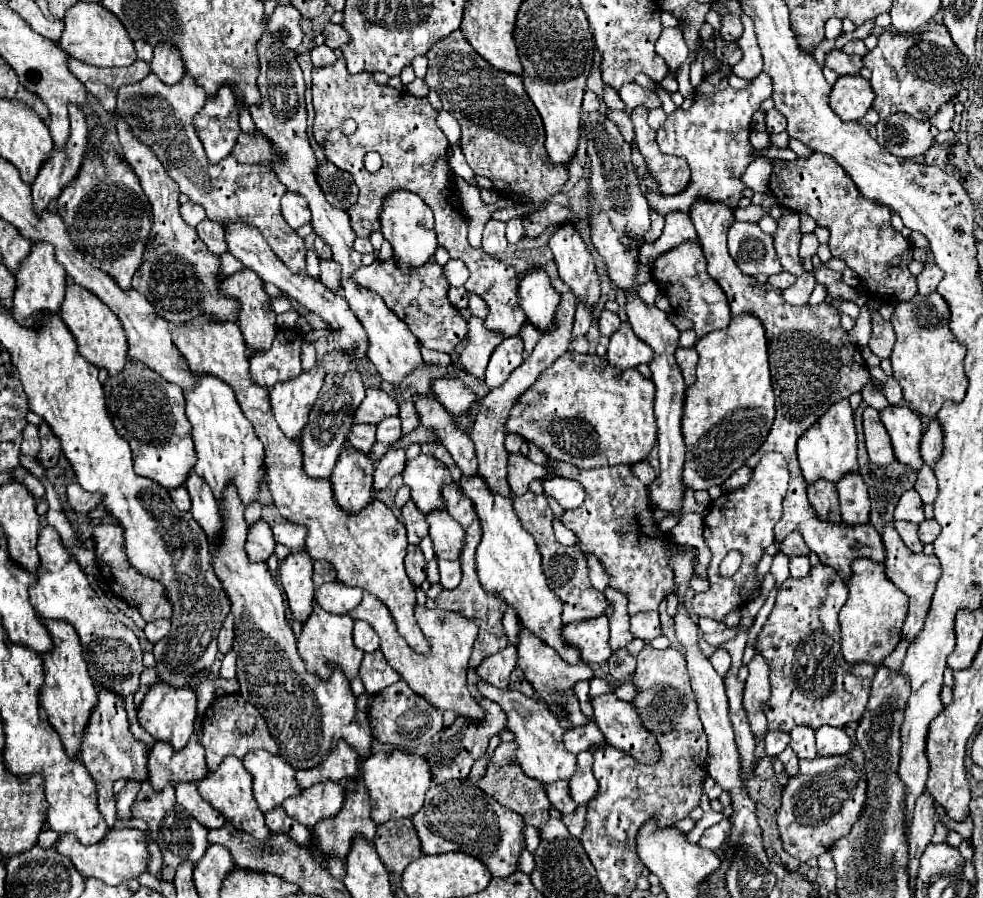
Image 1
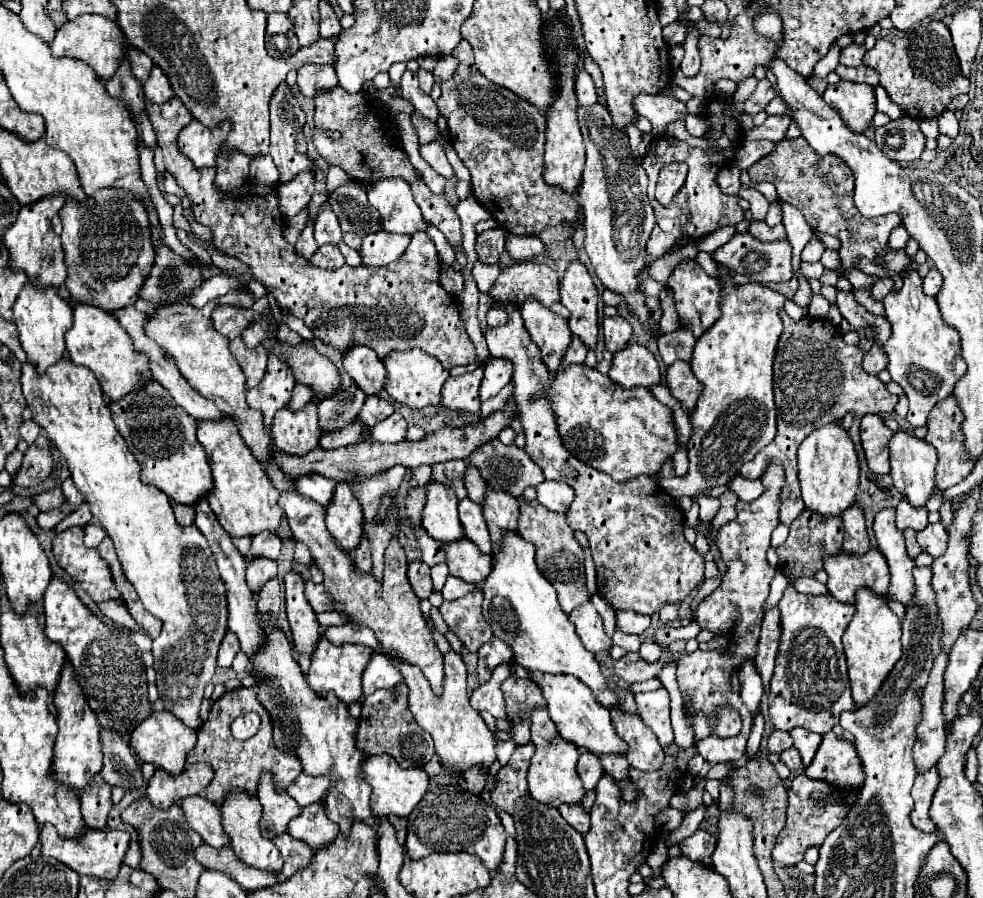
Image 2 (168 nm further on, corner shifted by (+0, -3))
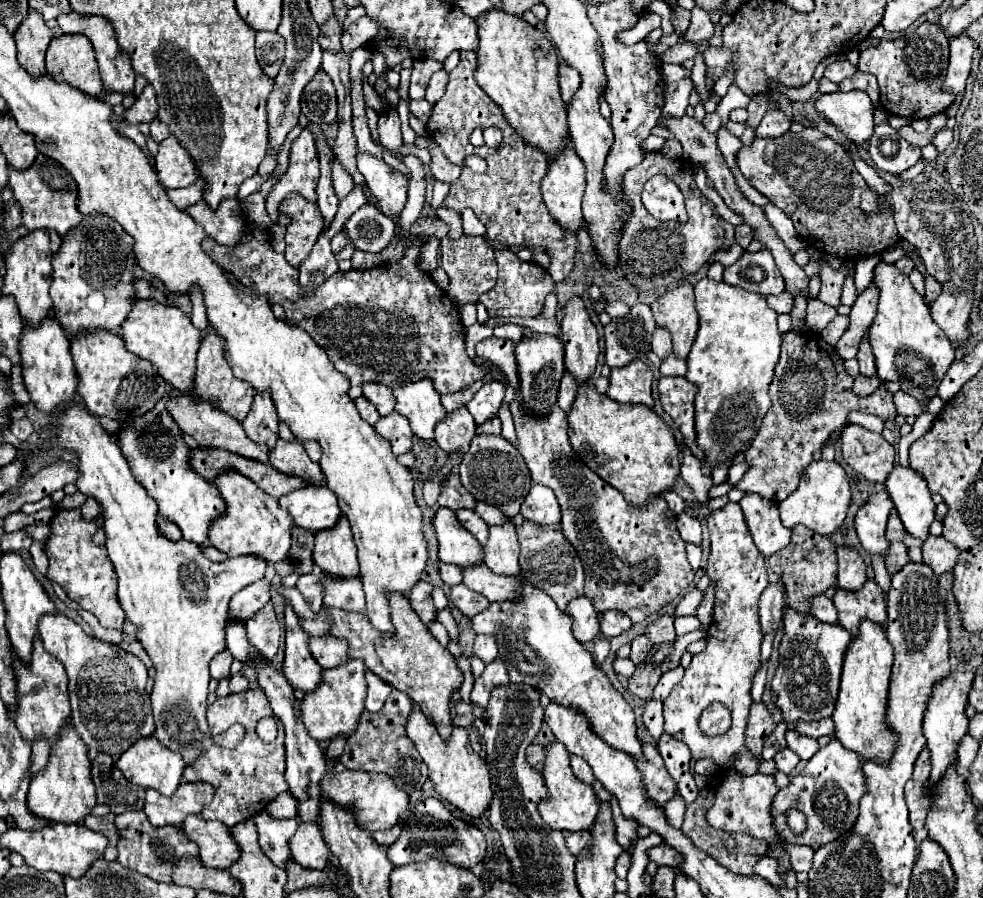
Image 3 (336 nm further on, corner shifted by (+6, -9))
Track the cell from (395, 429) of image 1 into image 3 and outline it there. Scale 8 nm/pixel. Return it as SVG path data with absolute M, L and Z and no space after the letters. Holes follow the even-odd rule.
M394 412L392 416L380 418L374 428L376 428L376 432L378 432L382 438L386 438L386 440L392 442L392 452L394 452L396 456L406 454L406 452L412 450L414 432L412 432L412 428L410 428L408 418L400 416L398 412Z

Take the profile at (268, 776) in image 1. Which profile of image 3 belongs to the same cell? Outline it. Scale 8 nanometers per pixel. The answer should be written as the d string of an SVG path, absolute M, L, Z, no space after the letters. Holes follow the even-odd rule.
M264 812L260 816L252 818L254 824L258 826L260 832L260 848L264 850L264 854L270 856L270 860L284 868L284 864L290 860L290 836L296 832L298 828L298 820L268 820L268 816L264 816Z

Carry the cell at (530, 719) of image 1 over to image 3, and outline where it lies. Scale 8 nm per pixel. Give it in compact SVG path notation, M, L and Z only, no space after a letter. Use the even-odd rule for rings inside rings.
M552 742L546 746L546 766L544 766L542 776L544 776L546 788L550 792L550 798L540 804L540 814L542 814L544 824L552 830L568 830L568 832L590 830L596 820L596 814L600 810L598 796L590 784L586 784L574 776L572 768L570 768L570 754L564 748L564 744Z

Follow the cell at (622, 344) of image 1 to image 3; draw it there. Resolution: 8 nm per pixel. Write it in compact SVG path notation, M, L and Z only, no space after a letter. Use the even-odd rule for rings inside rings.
M636 360L628 364L628 368L612 370L608 396L620 404L644 404L652 408L654 400L650 386L652 370L642 360Z

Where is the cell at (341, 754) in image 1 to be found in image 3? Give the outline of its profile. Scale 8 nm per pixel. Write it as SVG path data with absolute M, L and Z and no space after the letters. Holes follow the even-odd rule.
M288 792L276 796L276 800L272 800L272 804L268 804L266 812L272 818L296 818L296 804L292 804L292 796L288 796Z

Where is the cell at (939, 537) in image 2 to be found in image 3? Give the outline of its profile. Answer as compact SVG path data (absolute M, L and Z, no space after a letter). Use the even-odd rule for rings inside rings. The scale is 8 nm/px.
M930 536L924 546L924 562L932 566L934 574L940 576L942 572L950 572L958 562L958 548L950 542L946 542L942 536Z

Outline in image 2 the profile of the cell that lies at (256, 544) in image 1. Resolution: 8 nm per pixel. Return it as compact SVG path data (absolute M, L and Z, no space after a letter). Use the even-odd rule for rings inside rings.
M262 556L246 558L246 582L254 594L260 592L260 588L264 586L264 582L270 576L276 576L276 562L274 560L262 558Z

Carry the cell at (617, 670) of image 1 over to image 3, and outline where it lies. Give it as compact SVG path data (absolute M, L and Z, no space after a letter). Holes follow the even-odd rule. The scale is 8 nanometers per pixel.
M644 662L636 668L634 676L628 680L628 690L642 700L652 700L652 690L658 684L660 676L662 676L660 666Z

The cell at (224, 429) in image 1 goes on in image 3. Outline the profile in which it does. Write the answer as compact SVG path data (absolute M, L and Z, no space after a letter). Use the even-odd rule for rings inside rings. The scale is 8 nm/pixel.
M220 472L214 484L218 486L222 498L226 500L226 514L220 516L210 528L208 540L210 544L228 554L228 558L236 556L256 556L266 560L268 564L280 562L288 556L290 550L290 530L292 530L292 516L280 508L278 500L264 494L252 480L240 476L238 472Z

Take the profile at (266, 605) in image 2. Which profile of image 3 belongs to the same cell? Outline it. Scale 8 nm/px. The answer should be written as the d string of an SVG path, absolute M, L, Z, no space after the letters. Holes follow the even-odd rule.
M268 602L256 616L252 616L252 620L246 622L246 632L254 652L264 660L272 660L280 646L280 626L272 610L272 602Z

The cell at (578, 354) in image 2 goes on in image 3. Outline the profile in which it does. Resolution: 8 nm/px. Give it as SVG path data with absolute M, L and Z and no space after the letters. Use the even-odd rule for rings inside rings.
M568 372L564 374L562 382L560 382L560 394L558 394L558 406L568 414L570 412L570 406L576 398L576 384L572 384L572 376L568 376Z

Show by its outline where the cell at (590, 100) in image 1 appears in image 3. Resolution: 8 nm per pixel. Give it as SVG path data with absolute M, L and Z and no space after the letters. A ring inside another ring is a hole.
M560 62L560 90L562 90L562 98L564 102L572 100L572 96L576 94L576 88L580 86L580 74L574 68L568 68L564 62Z

